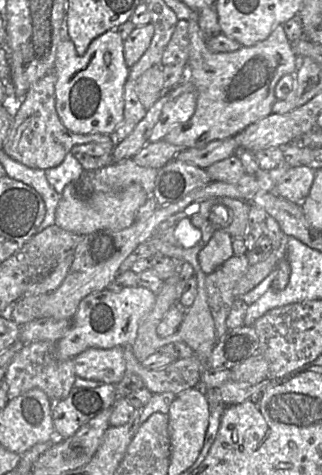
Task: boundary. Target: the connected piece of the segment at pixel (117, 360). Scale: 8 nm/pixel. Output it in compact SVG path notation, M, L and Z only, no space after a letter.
M121 346L88 348L72 360L76 375L87 380L115 385L126 373L124 347Z

